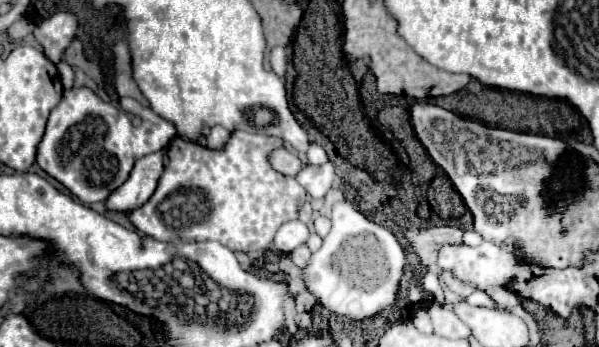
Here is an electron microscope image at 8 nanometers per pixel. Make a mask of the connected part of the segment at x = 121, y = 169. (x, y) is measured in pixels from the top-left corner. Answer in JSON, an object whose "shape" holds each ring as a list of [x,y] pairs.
{"shape":[[[87,88],[63,92],[63,100],[51,110],[45,136],[37,150],[37,164],[59,180],[83,204],[107,200],[129,176],[137,158],[157,152],[173,140],[173,124],[145,108],[141,126],[133,126],[127,114],[103,102]]]}

